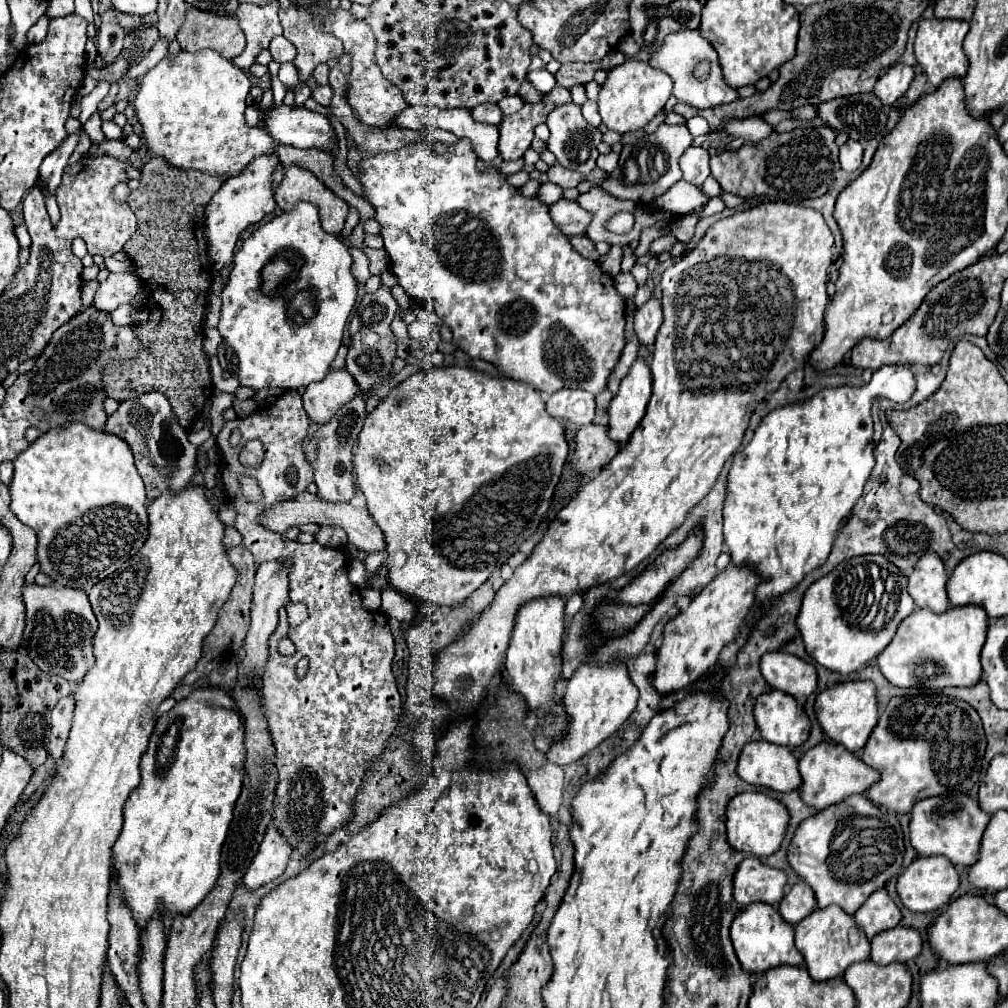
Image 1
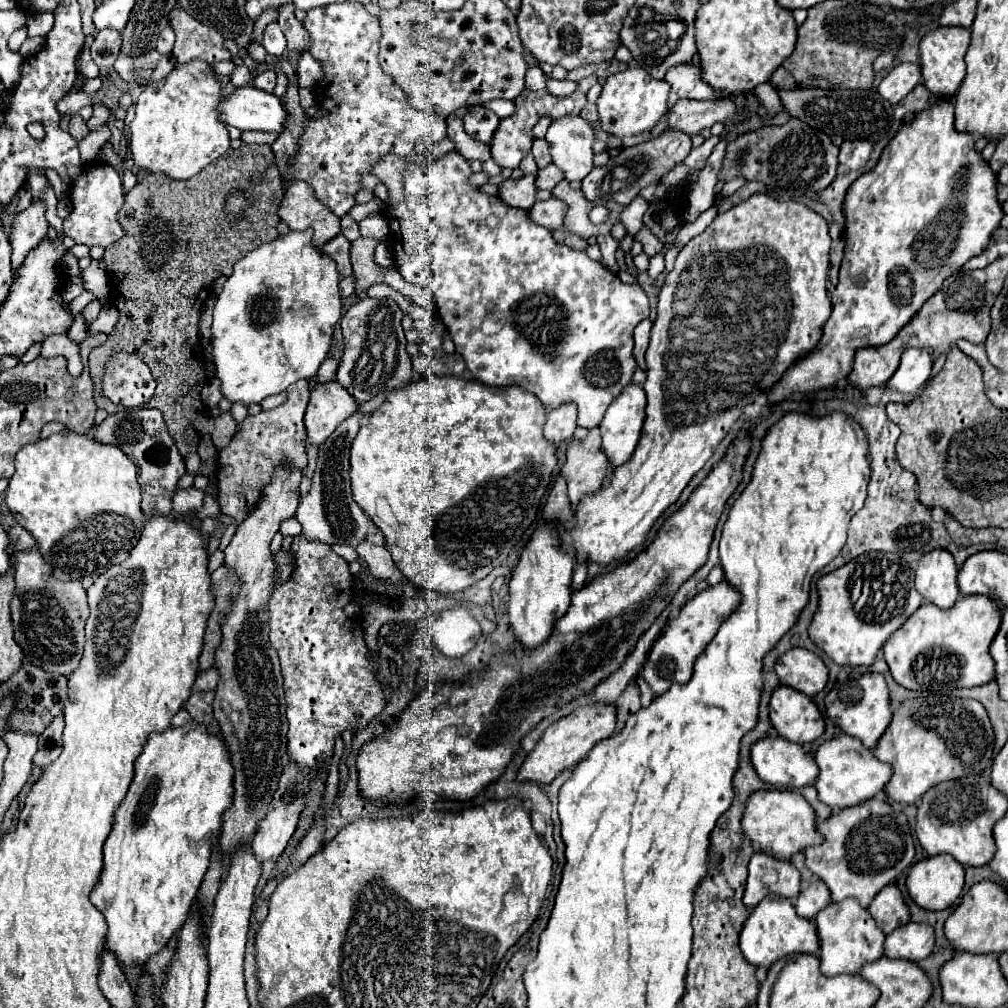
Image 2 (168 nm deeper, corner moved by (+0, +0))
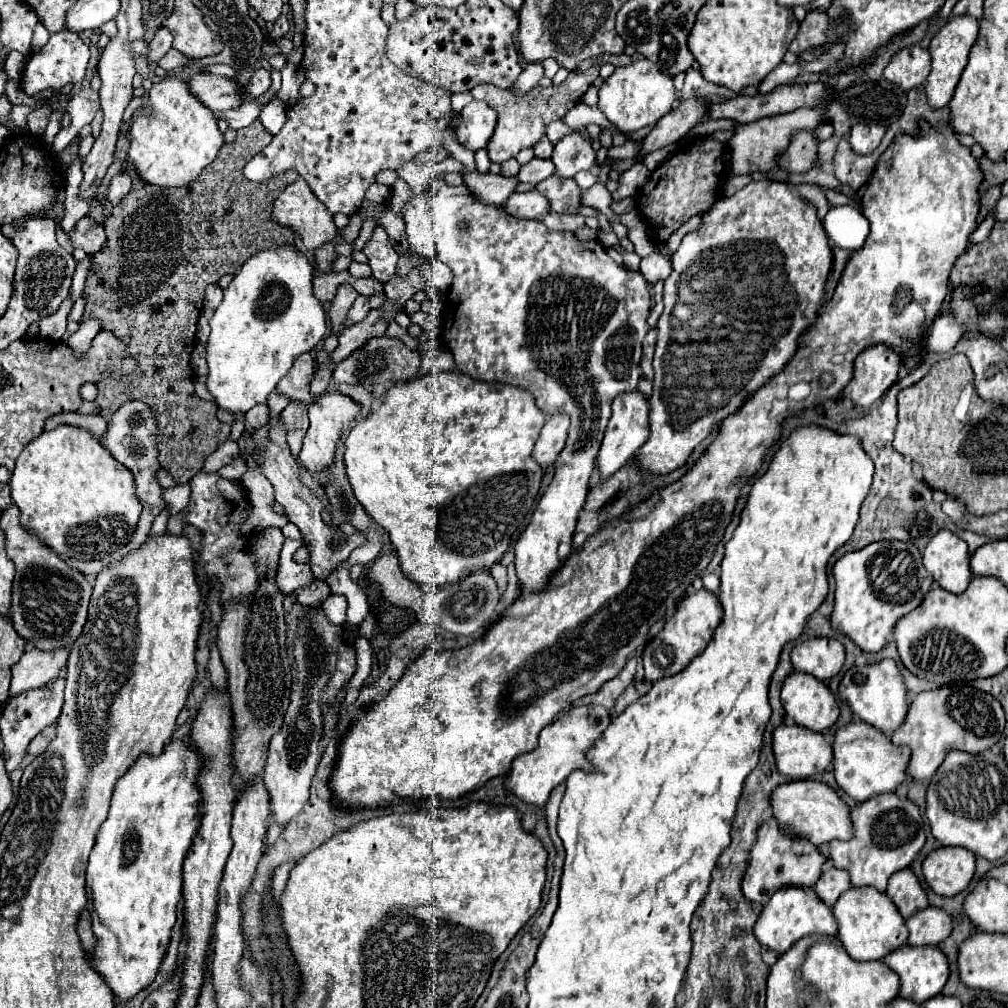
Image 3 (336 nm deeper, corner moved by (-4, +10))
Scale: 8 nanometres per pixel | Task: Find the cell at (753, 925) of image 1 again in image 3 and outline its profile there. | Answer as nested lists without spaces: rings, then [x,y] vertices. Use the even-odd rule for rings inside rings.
[[[788,886],[784,890],[776,890],[770,898],[770,902],[764,906],[756,926],[754,926],[754,934],[758,938],[758,942],[762,942],[762,946],[784,954],[796,940],[810,936],[810,934],[826,934],[826,936],[834,936],[838,932],[838,922],[832,914],[832,908],[826,906],[818,894],[812,888],[794,888]]]

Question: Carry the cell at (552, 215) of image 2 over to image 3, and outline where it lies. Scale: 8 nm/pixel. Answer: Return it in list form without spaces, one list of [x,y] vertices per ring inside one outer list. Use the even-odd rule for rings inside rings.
[[[536,190],[532,192],[522,192],[522,194],[512,194],[504,204],[502,210],[506,214],[512,214],[516,218],[542,218],[546,216],[548,210],[548,202],[546,198],[542,198],[542,194],[536,194]]]

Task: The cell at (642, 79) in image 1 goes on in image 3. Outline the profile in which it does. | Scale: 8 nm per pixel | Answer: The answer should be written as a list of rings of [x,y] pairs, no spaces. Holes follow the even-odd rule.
[[[646,58],[632,62],[630,66],[624,68],[616,68],[614,74],[608,80],[604,80],[598,92],[598,108],[604,112],[610,124],[614,124],[620,132],[626,134],[656,124],[662,116],[666,116],[672,110],[674,102],[676,102],[676,90],[672,76],[662,74],[658,66],[654,66]]]

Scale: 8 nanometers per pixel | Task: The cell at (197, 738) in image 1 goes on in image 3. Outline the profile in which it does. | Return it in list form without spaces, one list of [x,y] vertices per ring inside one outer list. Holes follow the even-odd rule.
[[[182,740],[166,744],[160,756],[146,754],[138,758],[138,762],[116,782],[110,814],[98,828],[86,870],[88,912],[92,916],[92,934],[96,938],[96,950],[92,950],[88,958],[92,968],[112,988],[112,994],[120,1004],[128,1002],[142,988],[154,982],[166,954],[176,922],[176,906],[182,900],[182,862],[198,832],[196,816],[202,806],[202,798],[196,778],[200,770],[202,758]]]

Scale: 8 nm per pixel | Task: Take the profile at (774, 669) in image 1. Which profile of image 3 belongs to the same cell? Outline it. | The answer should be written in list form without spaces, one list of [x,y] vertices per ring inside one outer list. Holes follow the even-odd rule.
[[[810,638],[798,642],[790,656],[794,670],[812,674],[818,680],[830,680],[840,672],[846,650],[836,638]]]

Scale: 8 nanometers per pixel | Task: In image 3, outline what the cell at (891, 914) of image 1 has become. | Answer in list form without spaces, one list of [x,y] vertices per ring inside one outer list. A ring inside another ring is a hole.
[[[910,868],[900,870],[890,878],[886,894],[892,898],[904,918],[910,918],[916,912],[928,908],[928,896]]]

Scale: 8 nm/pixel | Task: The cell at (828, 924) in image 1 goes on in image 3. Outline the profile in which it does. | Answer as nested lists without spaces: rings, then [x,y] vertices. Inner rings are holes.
[[[850,888],[834,906],[838,920],[838,938],[846,952],[862,962],[882,960],[886,954],[908,944],[906,920],[900,916],[894,902],[876,888]]]

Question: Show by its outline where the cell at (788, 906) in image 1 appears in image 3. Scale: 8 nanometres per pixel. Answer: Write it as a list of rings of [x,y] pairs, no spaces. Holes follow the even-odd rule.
[[[828,866],[824,872],[822,872],[822,878],[814,884],[814,890],[816,894],[828,904],[828,906],[834,906],[836,900],[852,888],[852,882],[850,882],[850,874],[846,870],[840,870],[840,868],[834,868],[834,866]]]

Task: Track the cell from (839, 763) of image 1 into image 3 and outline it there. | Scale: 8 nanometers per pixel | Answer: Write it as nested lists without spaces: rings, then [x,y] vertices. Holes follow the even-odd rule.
[[[862,720],[842,726],[834,736],[834,776],[838,786],[856,802],[864,802],[878,794],[894,792],[906,778],[908,762],[908,746],[894,746],[886,734]]]

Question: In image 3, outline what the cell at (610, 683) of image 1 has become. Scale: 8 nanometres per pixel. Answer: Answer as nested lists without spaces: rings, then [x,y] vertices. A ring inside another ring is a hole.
[[[580,706],[562,712],[550,726],[540,732],[540,742],[536,750],[530,754],[518,756],[512,764],[512,770],[504,782],[506,790],[510,790],[516,798],[526,804],[544,808],[552,790],[558,788],[574,770],[590,772],[592,764],[586,760],[586,752],[600,738],[600,734],[610,724],[610,714],[602,706]]]

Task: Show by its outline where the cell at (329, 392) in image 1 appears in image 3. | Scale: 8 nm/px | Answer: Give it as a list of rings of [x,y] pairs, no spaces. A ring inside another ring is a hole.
[[[324,392],[322,396],[318,396],[310,406],[308,406],[308,418],[310,418],[310,428],[304,436],[304,444],[302,450],[298,454],[298,462],[310,472],[316,474],[320,470],[326,470],[332,466],[334,462],[334,452],[336,452],[336,444],[342,438],[344,430],[350,428],[350,424],[354,422],[356,414],[360,412],[360,404],[356,404],[352,398],[338,394],[338,392]]]

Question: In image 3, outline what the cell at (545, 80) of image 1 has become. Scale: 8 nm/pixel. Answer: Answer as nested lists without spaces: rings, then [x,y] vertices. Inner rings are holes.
[[[526,64],[522,74],[518,76],[518,82],[514,82],[514,86],[510,88],[516,96],[524,96],[528,94],[536,84],[538,80],[544,76],[544,68],[542,64]]]

